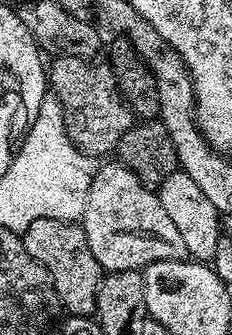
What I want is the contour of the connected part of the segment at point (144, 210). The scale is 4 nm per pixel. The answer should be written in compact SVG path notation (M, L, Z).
M106 162L96 169L81 219L89 252L93 252L97 264L105 272L142 271L155 261L182 259L187 254L185 240L181 240L181 232L177 232L165 208L161 208L158 193L122 162Z

